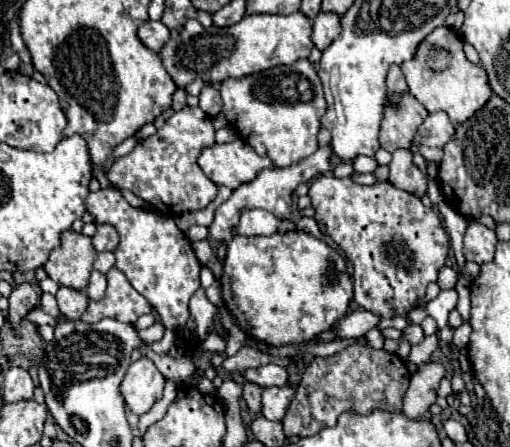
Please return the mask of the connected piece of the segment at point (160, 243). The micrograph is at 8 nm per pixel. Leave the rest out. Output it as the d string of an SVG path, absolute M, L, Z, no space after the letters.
M116 188L88 194L86 210L92 214L94 222L106 222L118 230L120 244L114 250L116 268L122 270L134 290L154 306L154 310L160 314L162 324L166 328L184 326L190 318L188 300L200 288L202 268L190 246L188 236L178 230L170 216L158 212L144 212L142 208L130 206L124 200L122 192Z

